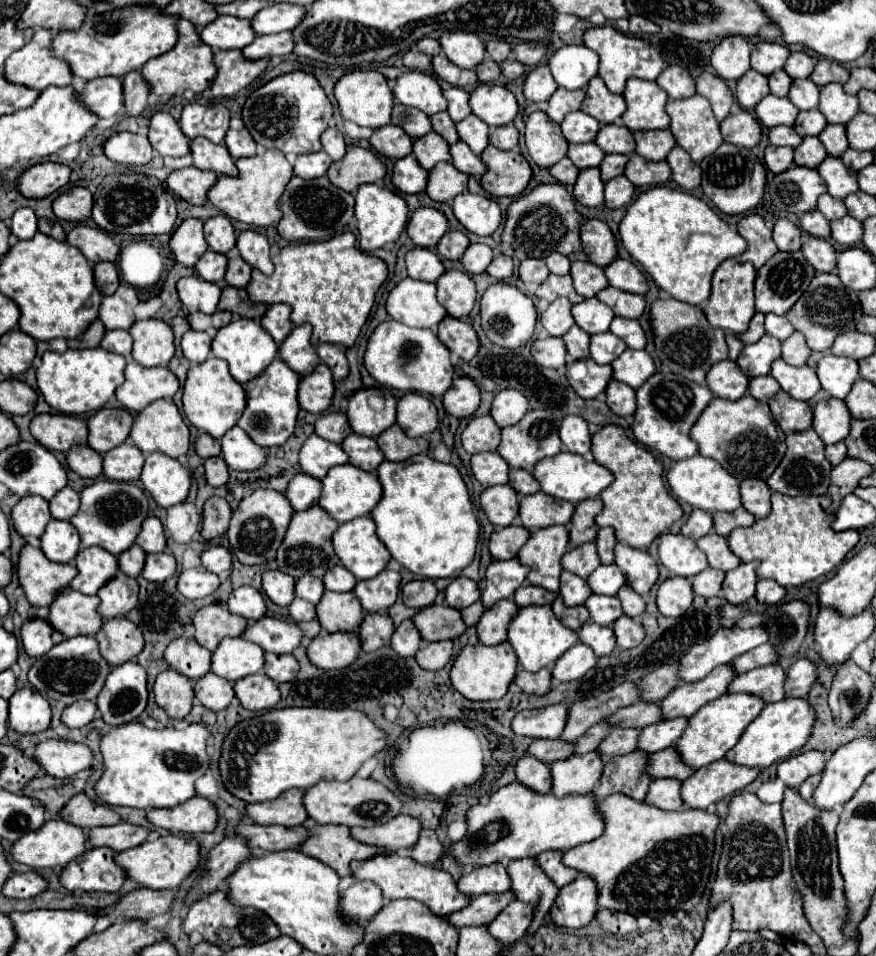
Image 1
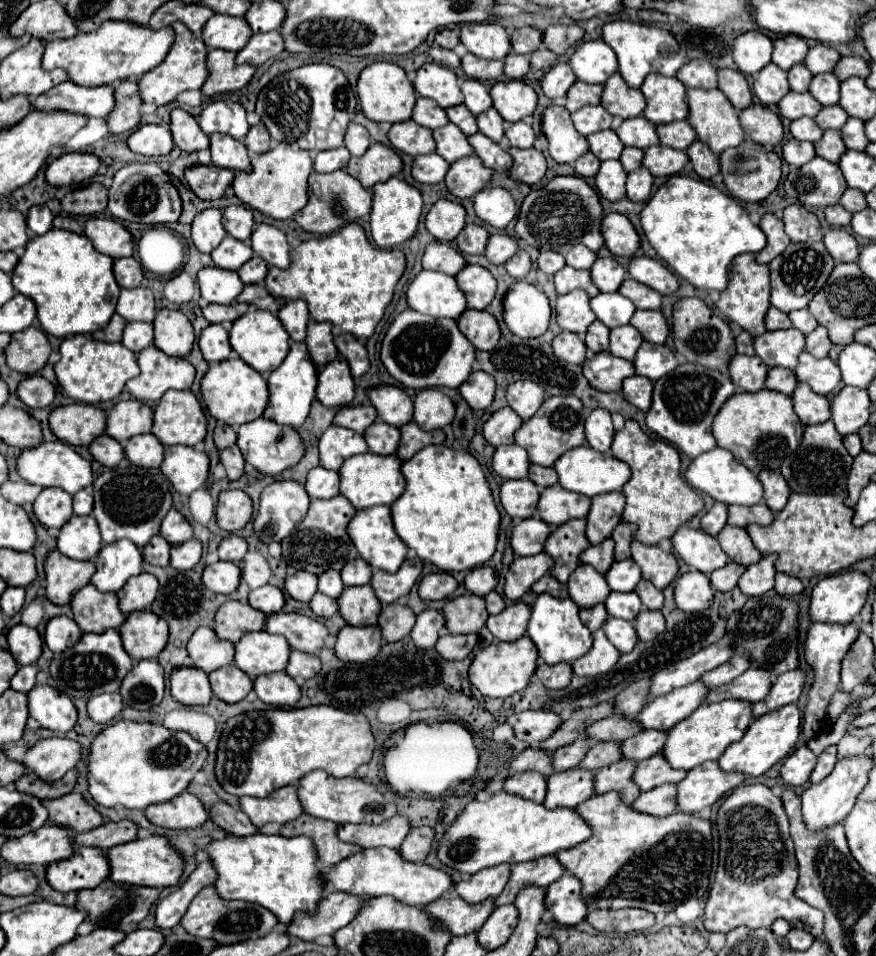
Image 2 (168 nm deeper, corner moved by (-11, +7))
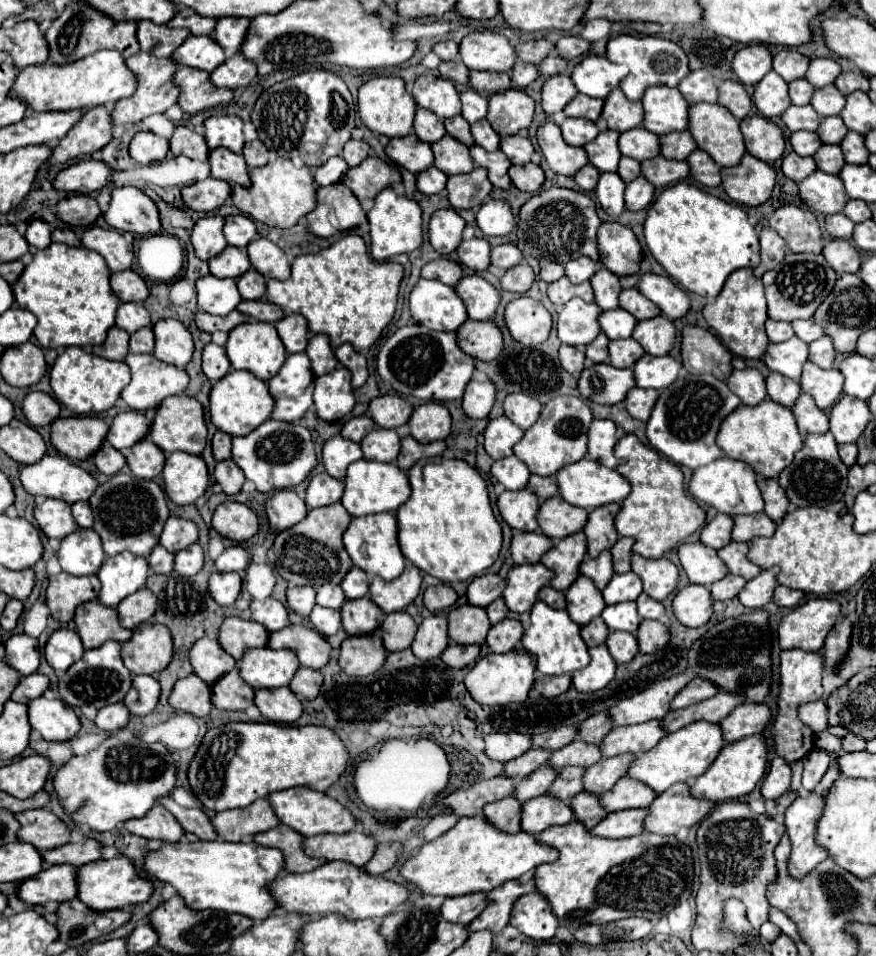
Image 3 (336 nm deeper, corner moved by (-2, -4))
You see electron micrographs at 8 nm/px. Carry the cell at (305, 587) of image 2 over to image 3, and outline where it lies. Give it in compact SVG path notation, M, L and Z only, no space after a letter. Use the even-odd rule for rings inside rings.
M289 587L287 589L287 605L295 613L307 617L311 613L311 609L315 607L315 589L311 589L311 587Z

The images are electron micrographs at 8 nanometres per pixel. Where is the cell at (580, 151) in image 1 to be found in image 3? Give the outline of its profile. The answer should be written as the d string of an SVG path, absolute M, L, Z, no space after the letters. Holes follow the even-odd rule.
M601 131L591 143L585 145L585 151L589 155L589 163L593 167L599 167L599 171L617 171L619 163L619 147L617 147L617 131Z

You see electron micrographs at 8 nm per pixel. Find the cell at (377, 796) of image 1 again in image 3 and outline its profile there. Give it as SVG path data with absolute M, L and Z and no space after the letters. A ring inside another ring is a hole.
M293 787L287 791L277 791L275 795L269 795L269 801L271 801L279 821L283 825L299 831L305 837L321 835L321 833L349 833L355 827L359 827L359 819L347 807L343 807L337 799L333 799L325 793L319 793L311 787Z

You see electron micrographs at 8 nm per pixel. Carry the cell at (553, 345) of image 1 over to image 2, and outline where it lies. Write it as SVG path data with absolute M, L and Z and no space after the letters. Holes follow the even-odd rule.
M562 332L552 342L554 352L560 360L566 360L570 364L584 364L586 360L586 344L584 340L574 332Z

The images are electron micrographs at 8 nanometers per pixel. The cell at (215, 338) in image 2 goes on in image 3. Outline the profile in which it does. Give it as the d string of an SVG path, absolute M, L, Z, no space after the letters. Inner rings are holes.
M207 343L203 347L203 373L207 375L207 379L213 379L213 381L219 381L229 369L231 369L231 363L225 355L225 349L215 345L215 343Z

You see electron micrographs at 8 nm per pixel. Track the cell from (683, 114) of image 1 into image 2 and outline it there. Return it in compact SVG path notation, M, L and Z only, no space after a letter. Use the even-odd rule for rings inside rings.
M688 90L690 116L688 122L714 154L722 154L730 146L738 146L746 134L738 120L738 110L720 90Z

